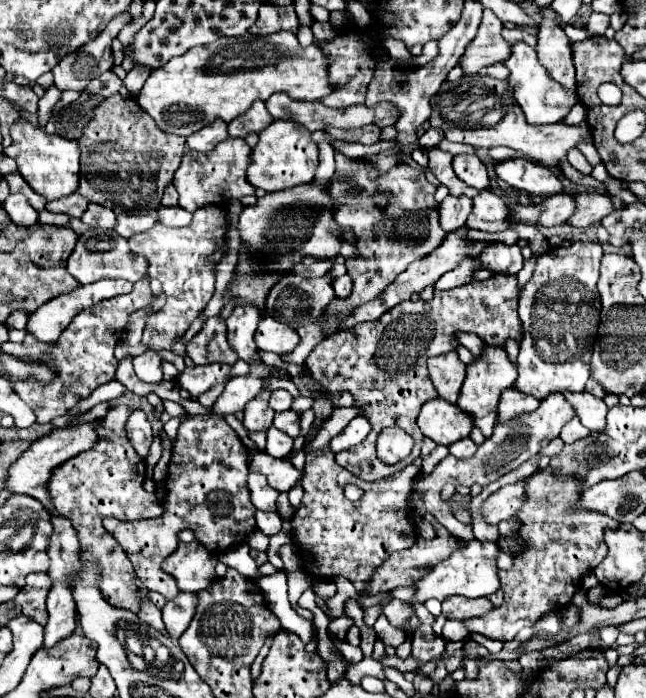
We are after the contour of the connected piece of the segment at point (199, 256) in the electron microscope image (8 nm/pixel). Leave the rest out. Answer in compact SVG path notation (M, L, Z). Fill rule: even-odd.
M207 205L193 213L191 225L183 229L167 229L165 225L155 225L145 233L133 235L129 247L133 253L143 255L149 261L147 275L163 283L167 303L157 313L147 317L143 331L143 345L153 349L169 349L173 339L189 329L199 311L205 309L215 291L215 267L221 263L227 251L227 211L219 205Z

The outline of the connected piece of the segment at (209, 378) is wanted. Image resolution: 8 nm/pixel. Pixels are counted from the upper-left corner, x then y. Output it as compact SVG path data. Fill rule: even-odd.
M211 363L205 367L185 367L185 371L179 373L175 381L179 381L179 387L187 389L193 399L197 399L213 385L229 381L229 369L231 367L223 363Z

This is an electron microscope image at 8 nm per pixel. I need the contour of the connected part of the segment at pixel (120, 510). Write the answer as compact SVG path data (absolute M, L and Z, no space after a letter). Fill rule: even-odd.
M115 405L101 419L97 445L75 455L59 469L55 469L55 475L49 481L49 493L55 503L55 511L73 521L73 527L79 533L81 551L93 555L103 565L103 597L113 607L123 607L137 613L141 607L141 599L147 597L147 591L141 589L141 583L131 567L131 559L127 559L123 547L119 547L119 543L115 543L115 537L109 535L109 531L105 531L103 527L105 517L113 517L119 521L141 521L163 515L163 505L157 503L155 493L147 493L143 489L145 461L137 455L125 435L125 423L129 415L131 409L127 405Z

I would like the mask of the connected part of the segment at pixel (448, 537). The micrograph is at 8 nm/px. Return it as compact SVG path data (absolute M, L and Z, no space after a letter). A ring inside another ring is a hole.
M426 513L424 519L428 520L435 531L437 537L433 541L417 541L413 547L409 547L407 551L397 551L395 555L391 555L387 559L387 563L383 563L375 575L371 577L371 587L369 587L369 595L375 593L385 593L385 591L393 591L395 587L403 587L403 585L413 585L415 579L419 579L419 571L427 571L427 567L431 567L431 563L439 563L439 559L447 559L447 555L451 555L451 551L455 551L455 547L463 547L463 543L467 543L461 537L455 537L453 533L449 533L437 519L430 513Z

